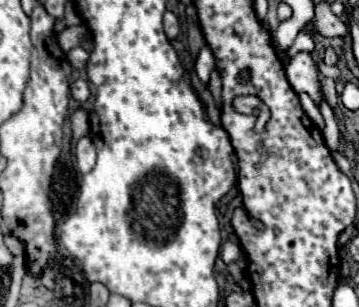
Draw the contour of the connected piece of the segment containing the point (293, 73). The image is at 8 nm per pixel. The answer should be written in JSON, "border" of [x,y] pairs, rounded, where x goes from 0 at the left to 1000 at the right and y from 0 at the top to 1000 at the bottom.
{"border":[[[833,173],[811,192],[811,205],[799,212],[799,257],[811,270],[811,283],[838,303],[861,303],[872,316],[877,336],[889,336],[894,316],[894,270],[889,270],[889,231],[883,212],[872,199],[872,186],[861,173]]]}

